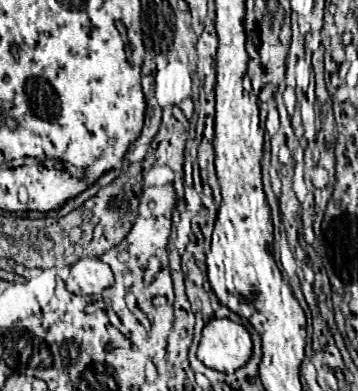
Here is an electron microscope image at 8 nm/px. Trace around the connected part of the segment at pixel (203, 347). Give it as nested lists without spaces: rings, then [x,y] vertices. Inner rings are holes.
[[[210,318],[202,330],[196,352],[200,362],[220,372],[238,370],[248,362],[250,354],[252,338],[248,330],[228,318]]]

